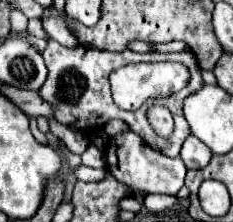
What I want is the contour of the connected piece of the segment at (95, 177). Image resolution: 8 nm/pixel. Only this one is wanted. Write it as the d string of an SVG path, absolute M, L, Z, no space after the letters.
M77 166L75 170L73 170L73 174L75 174L75 178L79 181L83 182L99 182L105 178L105 174L107 171L105 168L85 168L85 166Z

